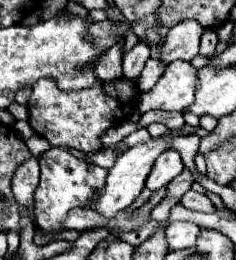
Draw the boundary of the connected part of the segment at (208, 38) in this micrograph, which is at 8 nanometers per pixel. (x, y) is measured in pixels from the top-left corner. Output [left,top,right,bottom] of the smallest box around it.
[200,30,218,56]

